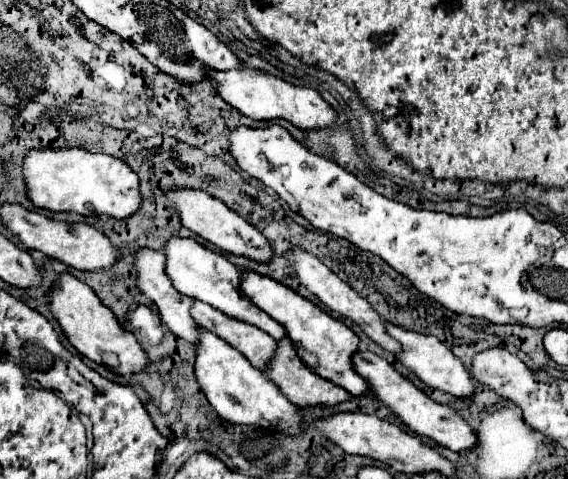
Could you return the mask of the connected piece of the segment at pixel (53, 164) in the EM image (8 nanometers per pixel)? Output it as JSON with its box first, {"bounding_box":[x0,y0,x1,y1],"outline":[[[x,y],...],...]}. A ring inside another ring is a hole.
{"bounding_box":[23,149,141,219],"outline":[[[33,149],[23,161],[31,201],[49,211],[71,211],[79,215],[109,215],[127,219],[141,207],[139,177],[133,169],[107,153],[89,153],[85,149]]]}

